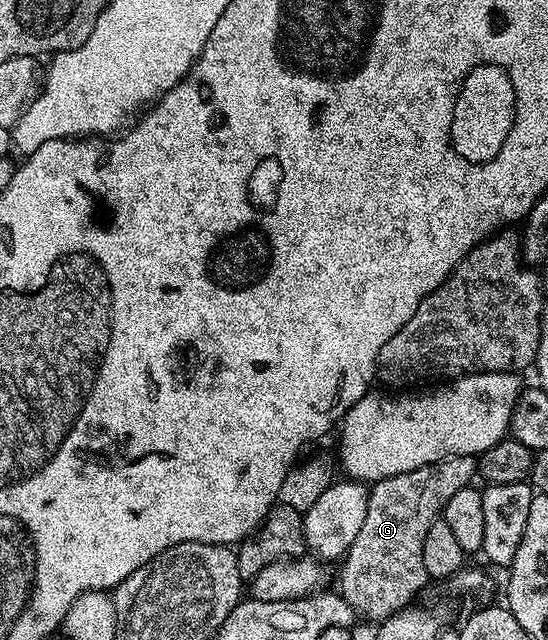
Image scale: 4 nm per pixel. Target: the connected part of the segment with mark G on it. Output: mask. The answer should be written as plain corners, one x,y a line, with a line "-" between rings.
447,456
444,460
426,464
417,470
409,470
405,474
374,481
370,485
365,523
357,538
353,538
346,555
342,557
343,569
339,572
337,585
338,591
347,599
354,612
360,617
368,616
374,622
382,622
414,601
411,599
429,584
425,562
421,562
421,546
425,546
425,534
442,513
445,502
449,502
449,498
453,498
457,490
468,487
476,476
476,461
472,457

